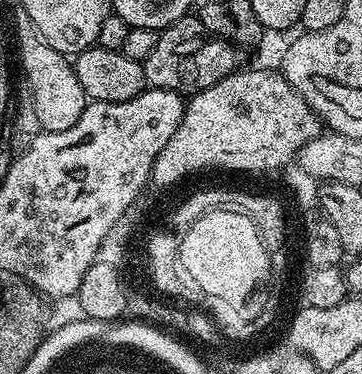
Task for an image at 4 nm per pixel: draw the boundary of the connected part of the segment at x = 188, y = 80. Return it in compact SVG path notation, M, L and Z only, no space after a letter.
M185 16L160 31L154 52L143 62L144 80L153 90L173 90L175 94L191 96L241 69L240 54L226 39L208 33L199 18Z

